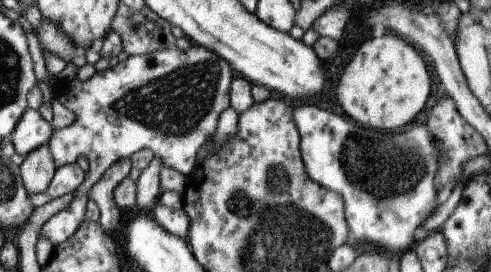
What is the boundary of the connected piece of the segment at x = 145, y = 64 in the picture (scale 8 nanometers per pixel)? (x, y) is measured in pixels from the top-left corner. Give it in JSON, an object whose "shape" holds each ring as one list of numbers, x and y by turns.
{"shape":[[192,44,187,49,174,47,161,47,157,51,151,51,147,55,128,56,125,61,117,63,115,67,95,71,87,81,73,79,60,83,56,89,56,99,65,109,73,112,75,119,65,127,52,129,46,145,57,169,63,165,74,163,77,157,85,157,89,164,84,174,83,182,73,191,71,203,55,213,41,227,40,235,43,235,53,246,59,245,72,237,84,221,84,207,87,201,87,191,95,185,108,171,113,163,119,159,130,157,139,149,149,149,153,156,161,159,164,167,171,167,179,171,181,176,190,175,197,164,195,155,199,147,213,136,221,111,229,106,229,87,235,77,229,63,220,59,213,51,198,44]]}

